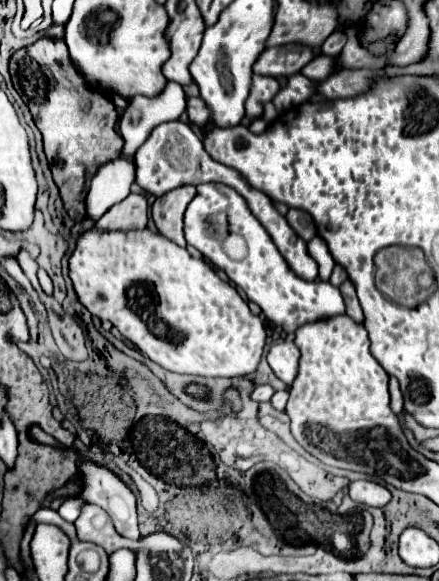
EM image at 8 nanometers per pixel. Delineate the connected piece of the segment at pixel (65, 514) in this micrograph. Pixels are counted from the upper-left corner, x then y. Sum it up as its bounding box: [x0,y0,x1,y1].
[58,499,82,523]

